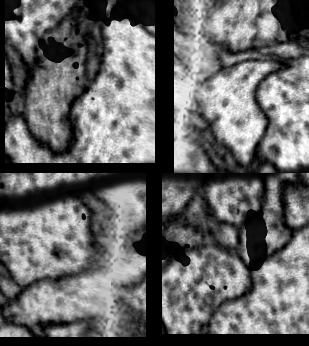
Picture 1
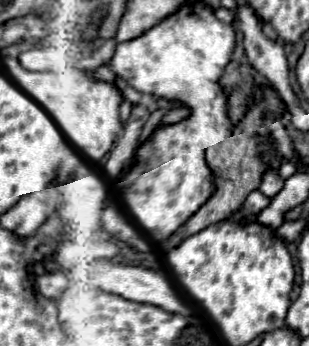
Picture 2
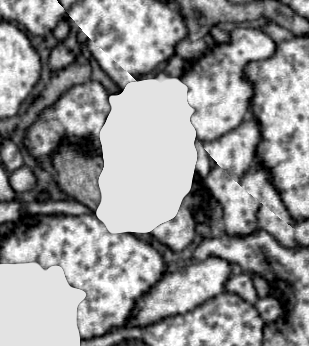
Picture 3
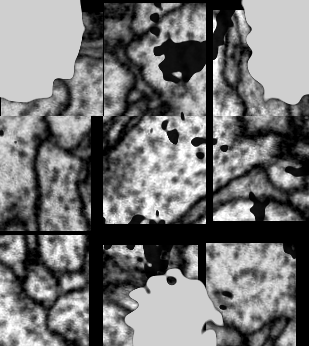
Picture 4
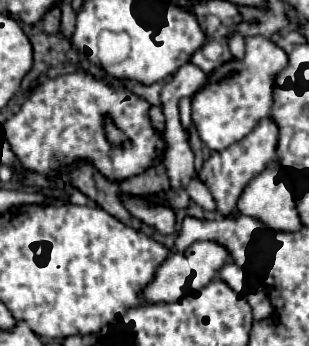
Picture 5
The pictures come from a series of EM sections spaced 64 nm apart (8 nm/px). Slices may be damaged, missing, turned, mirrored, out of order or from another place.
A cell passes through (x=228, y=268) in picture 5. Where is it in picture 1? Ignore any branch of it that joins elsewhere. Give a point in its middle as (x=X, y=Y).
(x=229, y=237)

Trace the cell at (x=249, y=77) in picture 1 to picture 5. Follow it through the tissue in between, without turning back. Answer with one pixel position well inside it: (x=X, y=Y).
(x=239, y=97)

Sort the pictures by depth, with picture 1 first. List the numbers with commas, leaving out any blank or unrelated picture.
1, 4, 2, 3, 5

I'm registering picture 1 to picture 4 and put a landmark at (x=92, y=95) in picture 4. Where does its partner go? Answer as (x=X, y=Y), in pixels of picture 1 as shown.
(x=238, y=95)

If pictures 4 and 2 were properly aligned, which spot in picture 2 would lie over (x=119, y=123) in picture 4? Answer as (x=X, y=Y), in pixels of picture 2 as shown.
(x=118, y=149)

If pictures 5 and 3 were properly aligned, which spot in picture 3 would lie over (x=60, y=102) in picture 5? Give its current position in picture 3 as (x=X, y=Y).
(x=71, y=111)

